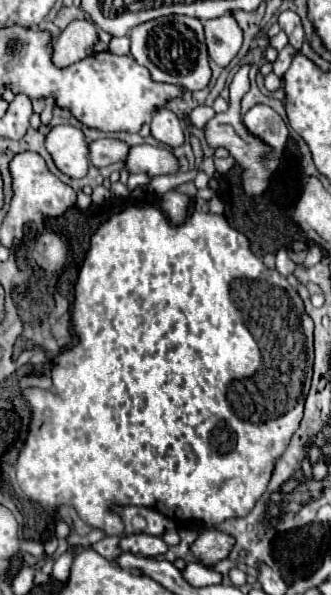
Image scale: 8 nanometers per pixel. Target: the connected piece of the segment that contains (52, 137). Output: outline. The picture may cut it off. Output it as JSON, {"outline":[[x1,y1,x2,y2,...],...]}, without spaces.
{"outline":[[58,125,52,127,46,137,46,149,52,155,56,167,74,179,86,177,88,173,88,143,78,127]]}

